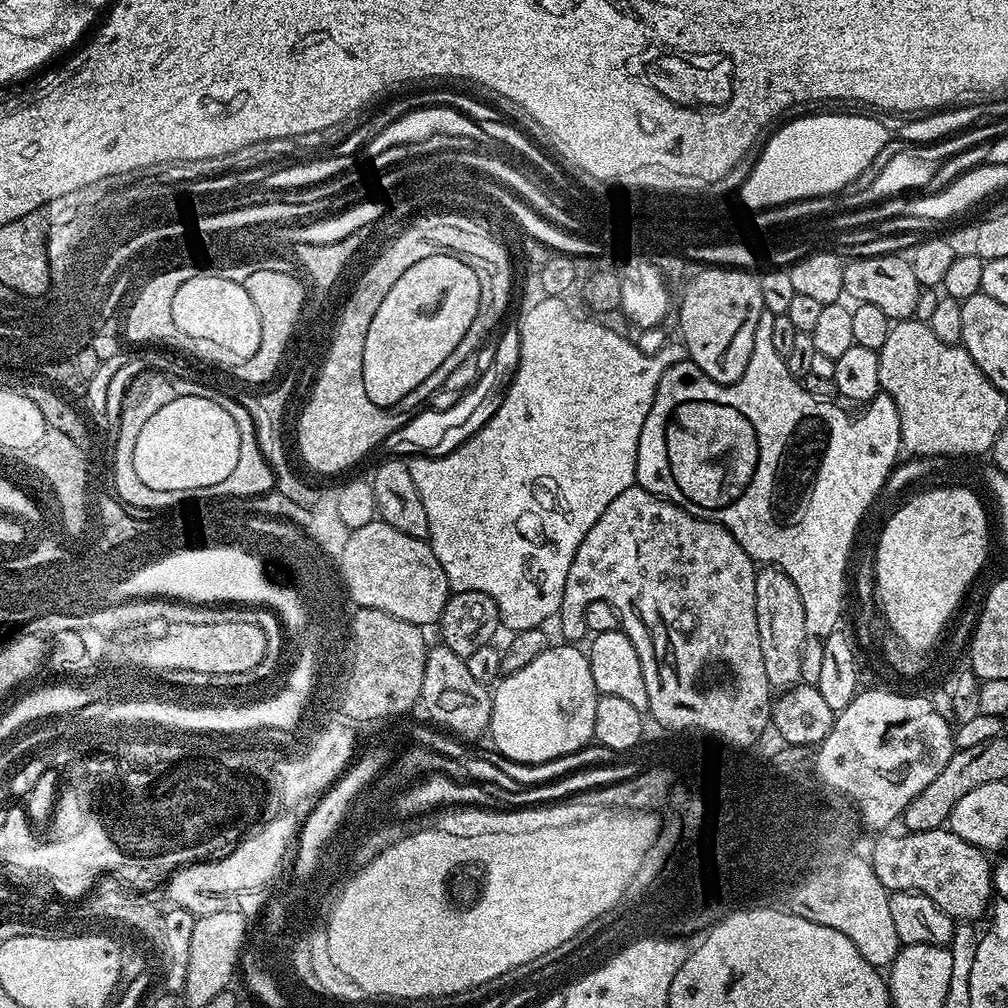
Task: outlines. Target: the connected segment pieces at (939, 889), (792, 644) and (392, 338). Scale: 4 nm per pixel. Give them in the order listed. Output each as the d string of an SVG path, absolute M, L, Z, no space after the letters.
M941 827L936 829L928 829L925 832L909 832L905 831L904 836L888 836L892 834L880 834L875 837L876 845L872 848L872 856L870 855L870 863L874 874L878 874L878 882L882 882L882 886L886 886L889 890L889 893L893 892L921 892L926 894L926 898L930 898L935 904L937 904L942 910L946 910L946 914L950 914L952 919L957 922L976 922L976 919L983 914L984 911L987 913L988 908L988 899L994 896L993 891L993 861L988 861L989 858L986 855L985 850L980 848L978 845L972 845L968 841L964 841L958 836L958 834L949 831L947 827Z
M764 566L757 571L756 581L754 582L754 610L758 614L758 642L762 642L762 666L766 666L766 678L768 679L769 689L787 690L795 688L801 683L800 671L802 670L802 650L804 642L808 639L806 634L806 610L802 610L802 594L798 594L798 586L794 586L794 582L790 582L790 578L780 568Z
M427 256L413 259L408 269L378 306L366 334L365 353L362 354L362 378L364 393L381 409L391 409L399 405L400 400L414 390L451 353L454 346L465 337L466 330L474 321L481 308L478 306L478 273L459 256Z

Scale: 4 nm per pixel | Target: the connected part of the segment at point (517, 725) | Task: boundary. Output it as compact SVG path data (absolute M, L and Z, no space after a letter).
M564 642L561 643L561 645L561 648L556 648L556 646L548 647L545 652L538 654L538 658L534 658L534 662L530 662L530 666L522 666L522 670L518 670L509 676L504 676L503 679L495 685L494 691L492 692L492 723L490 725L492 744L497 748L496 752L499 753L499 755L515 763L544 764L548 760L558 759L559 756L568 755L571 752L578 751L580 748L584 748L593 743L594 710L598 710L598 693L594 686L594 678L590 674L588 658L581 649L580 652L576 649L579 647L573 646L571 643Z

